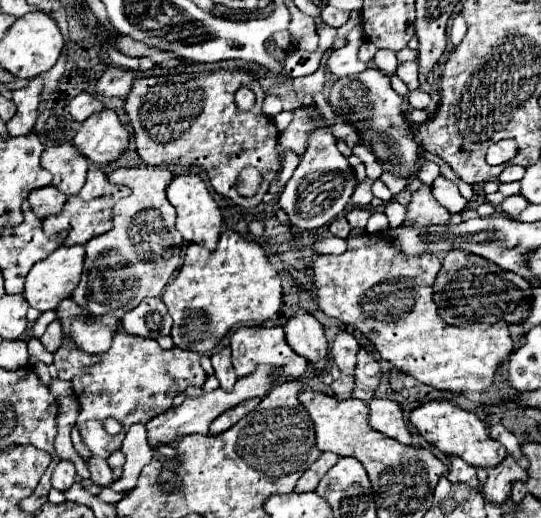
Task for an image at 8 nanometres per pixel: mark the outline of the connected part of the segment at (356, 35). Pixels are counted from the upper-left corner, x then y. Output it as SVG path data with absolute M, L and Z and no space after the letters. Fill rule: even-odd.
M357 25L355 29L349 31L349 35L345 37L345 45L341 49L335 49L331 53L331 57L327 59L325 63L325 69L335 77L335 79L341 79L341 77L347 77L347 75L357 75L361 71L367 69L365 63L359 61L357 53L359 53L359 47L361 43L365 41L365 35L363 35L363 27Z

